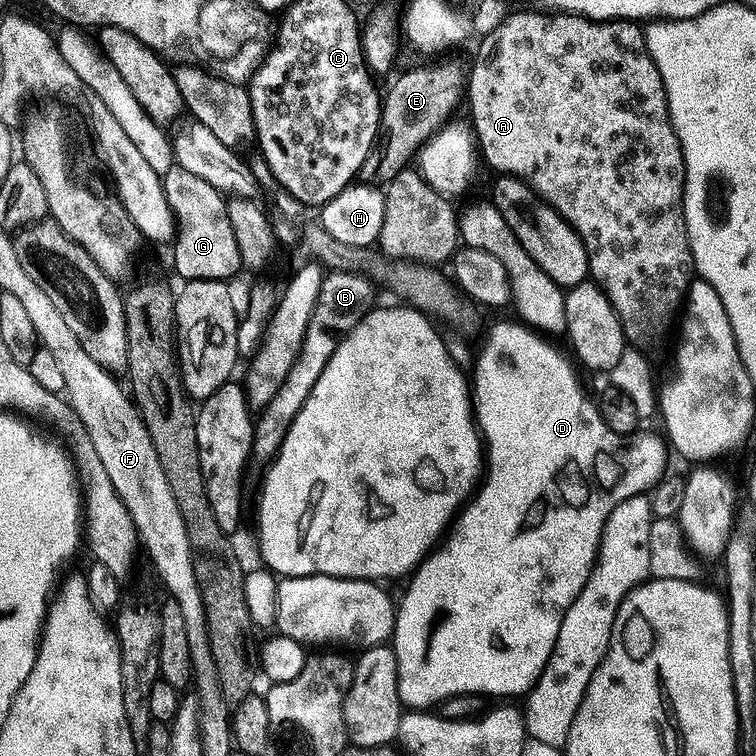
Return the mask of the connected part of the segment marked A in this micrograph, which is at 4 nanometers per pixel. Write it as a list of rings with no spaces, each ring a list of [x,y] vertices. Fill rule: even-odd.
[[[520,12],[509,15],[504,25],[489,36],[483,37],[480,53],[470,64],[467,77],[466,104],[472,107],[471,127],[483,163],[489,164],[501,177],[515,176],[523,180],[536,192],[544,203],[556,213],[582,238],[588,255],[588,270],[591,279],[610,298],[614,310],[624,327],[624,339],[633,349],[656,348],[668,336],[672,323],[677,323],[682,305],[692,287],[696,272],[696,259],[692,257],[692,243],[688,237],[688,227],[684,217],[684,183],[686,162],[678,134],[672,125],[672,115],[668,105],[666,86],[662,74],[647,48],[645,29],[631,20],[587,20],[581,16],[561,16],[540,12]]]

